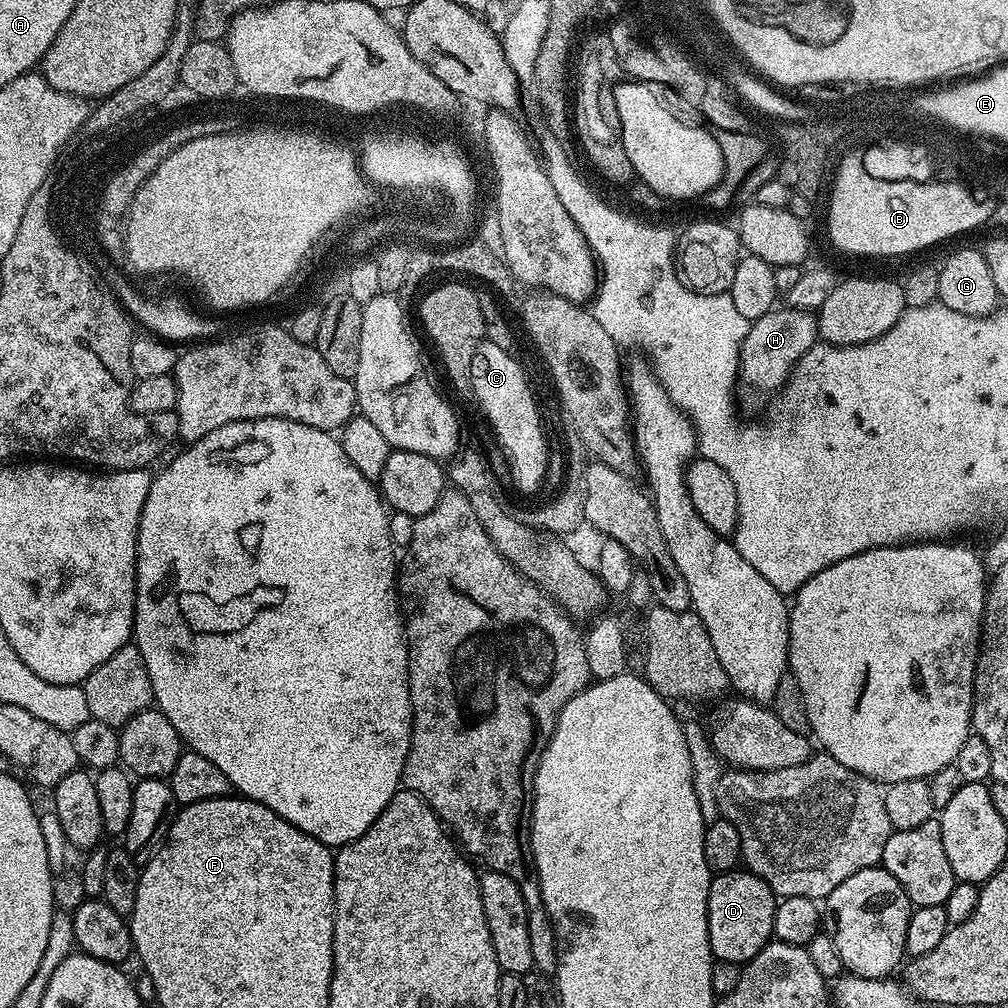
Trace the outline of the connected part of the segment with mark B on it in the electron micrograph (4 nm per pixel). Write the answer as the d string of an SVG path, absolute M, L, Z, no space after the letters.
M846 155L839 161L836 185L828 200L828 236L836 248L852 256L904 256L907 252L920 252L931 244L940 244L959 232L968 232L985 223L984 212L970 196L949 186L920 186L891 184L887 178L880 180L871 171L864 172L859 155Z

